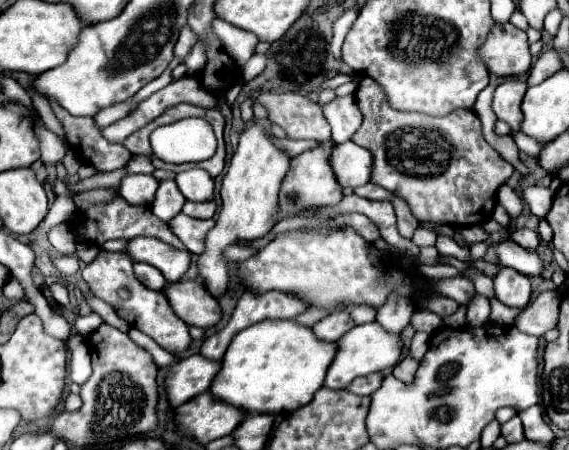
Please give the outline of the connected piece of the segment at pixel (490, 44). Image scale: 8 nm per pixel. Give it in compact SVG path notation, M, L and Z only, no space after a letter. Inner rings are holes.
M495 22L477 54L487 72L497 78L519 76L531 68L527 34L511 22Z

